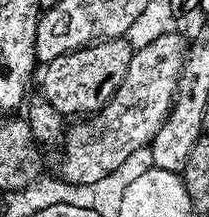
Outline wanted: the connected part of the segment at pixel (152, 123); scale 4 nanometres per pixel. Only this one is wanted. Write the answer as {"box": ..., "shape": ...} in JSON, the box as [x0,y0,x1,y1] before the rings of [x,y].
{"box":[60,33,188,184],"shape":[[[162,33],[151,39],[147,45],[138,45],[132,55],[132,63],[128,63],[128,71],[114,92],[114,97],[98,113],[89,114],[85,119],[78,119],[74,125],[65,130],[64,140],[61,142],[62,171],[60,177],[69,184],[86,184],[99,182],[106,175],[112,175],[132,153],[149,146],[150,140],[160,131],[164,119],[168,119],[170,108],[176,95],[176,83],[180,83],[180,71],[184,67],[184,59],[188,48],[187,38],[178,33]]]}

